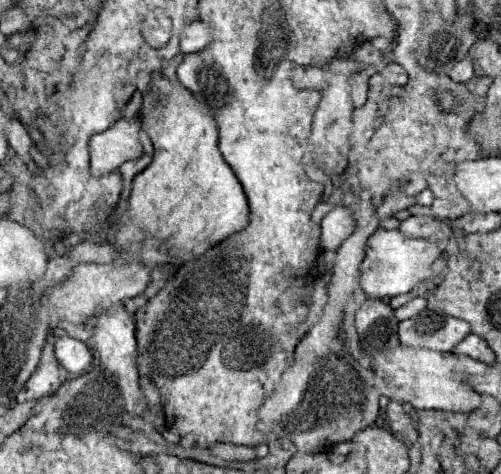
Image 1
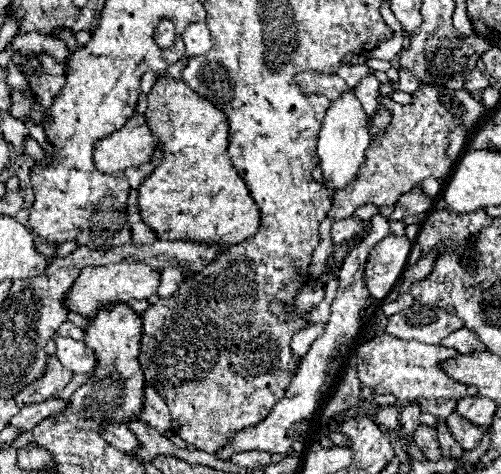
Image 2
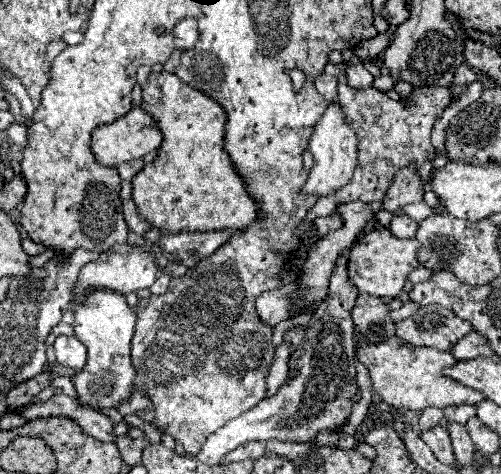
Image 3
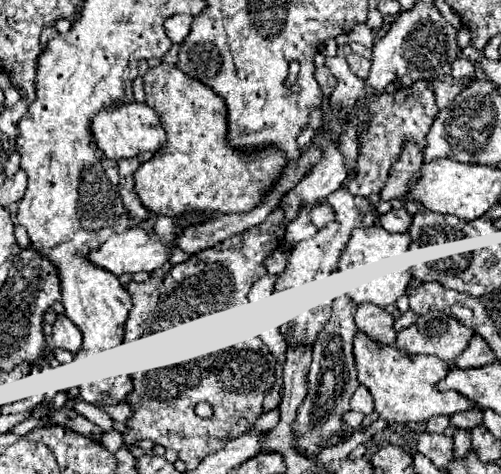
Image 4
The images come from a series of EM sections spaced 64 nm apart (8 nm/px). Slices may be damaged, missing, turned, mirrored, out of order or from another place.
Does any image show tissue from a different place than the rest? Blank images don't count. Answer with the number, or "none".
none

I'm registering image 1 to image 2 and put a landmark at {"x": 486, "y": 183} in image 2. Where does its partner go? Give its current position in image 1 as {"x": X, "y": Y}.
{"x": 498, "y": 190}

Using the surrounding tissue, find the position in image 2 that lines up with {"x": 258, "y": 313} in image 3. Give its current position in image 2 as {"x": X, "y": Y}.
{"x": 268, "y": 319}

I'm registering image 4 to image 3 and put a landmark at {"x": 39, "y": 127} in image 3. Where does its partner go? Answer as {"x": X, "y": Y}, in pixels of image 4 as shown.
{"x": 37, "y": 120}

